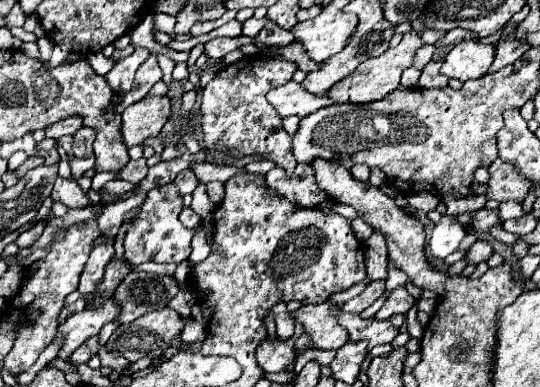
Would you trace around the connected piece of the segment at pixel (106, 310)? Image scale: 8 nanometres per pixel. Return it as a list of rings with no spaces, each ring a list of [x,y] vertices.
[[[108,299],[100,307],[86,309],[82,313],[74,313],[72,317],[68,317],[68,321],[58,327],[58,335],[66,339],[58,357],[68,359],[70,353],[74,353],[88,337],[98,335],[106,323],[116,319],[116,315],[120,315],[120,305]]]

